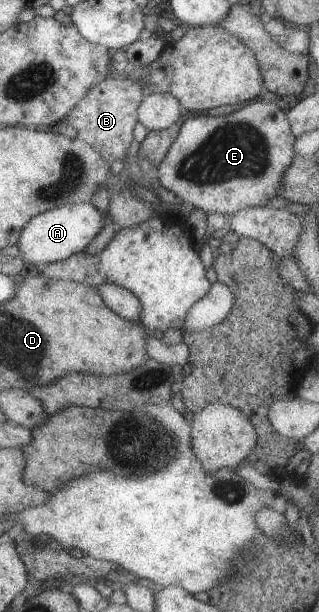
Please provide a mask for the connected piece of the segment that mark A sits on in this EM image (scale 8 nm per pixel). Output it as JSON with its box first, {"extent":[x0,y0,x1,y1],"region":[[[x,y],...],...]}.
{"extent":[16,202,104,268],"region":[[[89,202],[65,204],[33,216],[23,227],[16,242],[22,262],[38,268],[48,263],[63,261],[71,254],[84,250],[85,246],[98,234],[104,218]]]}

